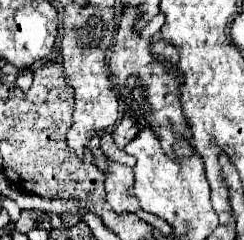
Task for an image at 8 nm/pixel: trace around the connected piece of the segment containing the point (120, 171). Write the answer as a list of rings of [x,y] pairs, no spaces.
[[[106,159],[106,199],[110,203],[110,207],[116,213],[134,213],[138,209],[138,201],[128,193],[132,181],[134,181],[134,173],[132,167],[126,165],[118,165],[110,159]]]

